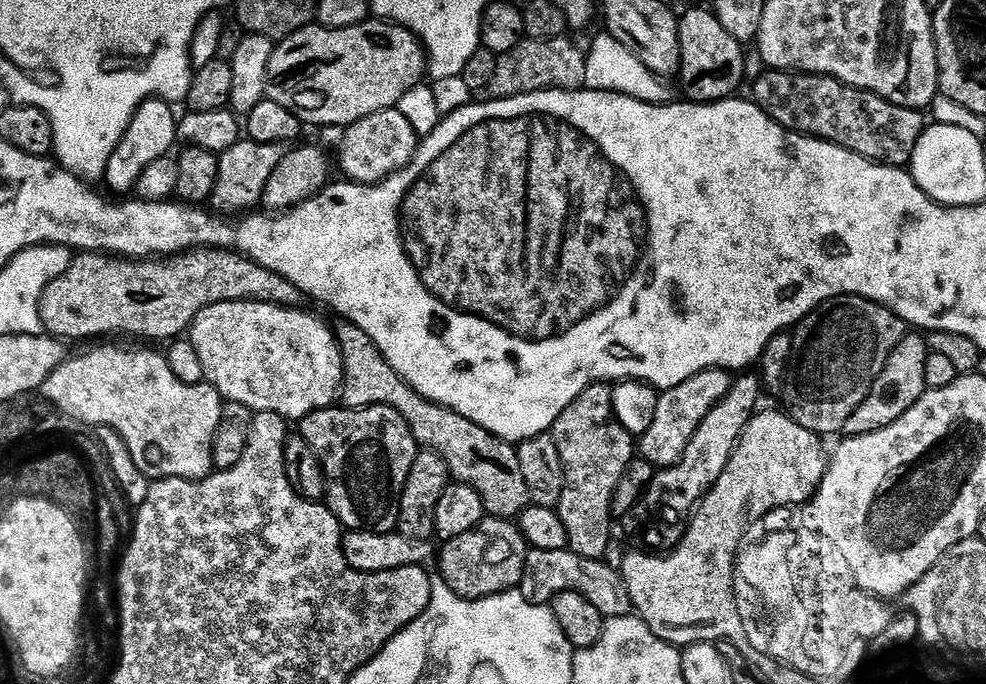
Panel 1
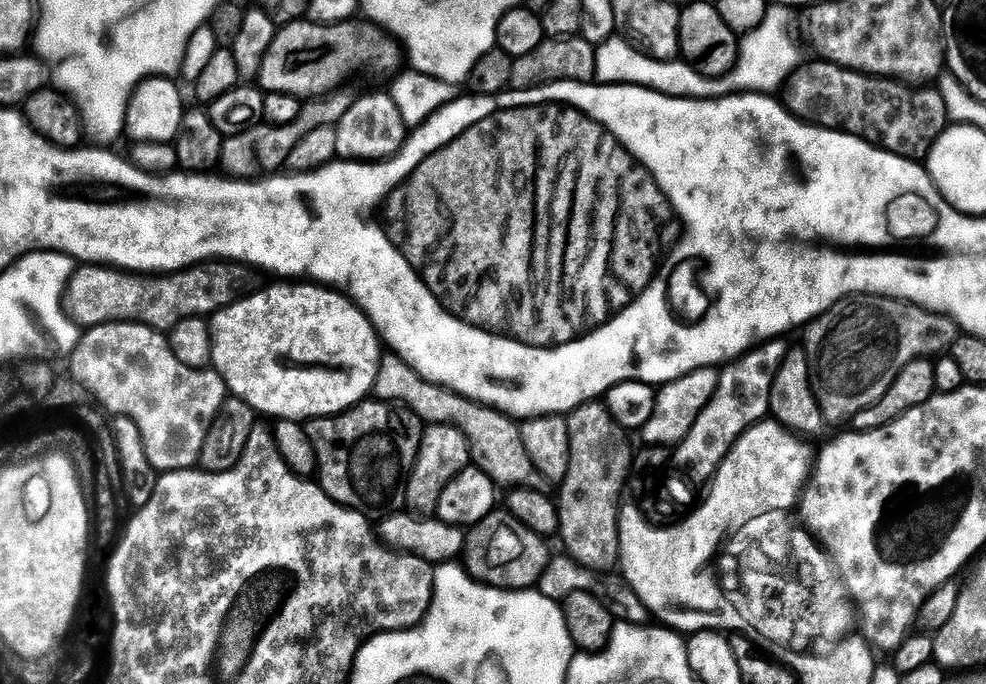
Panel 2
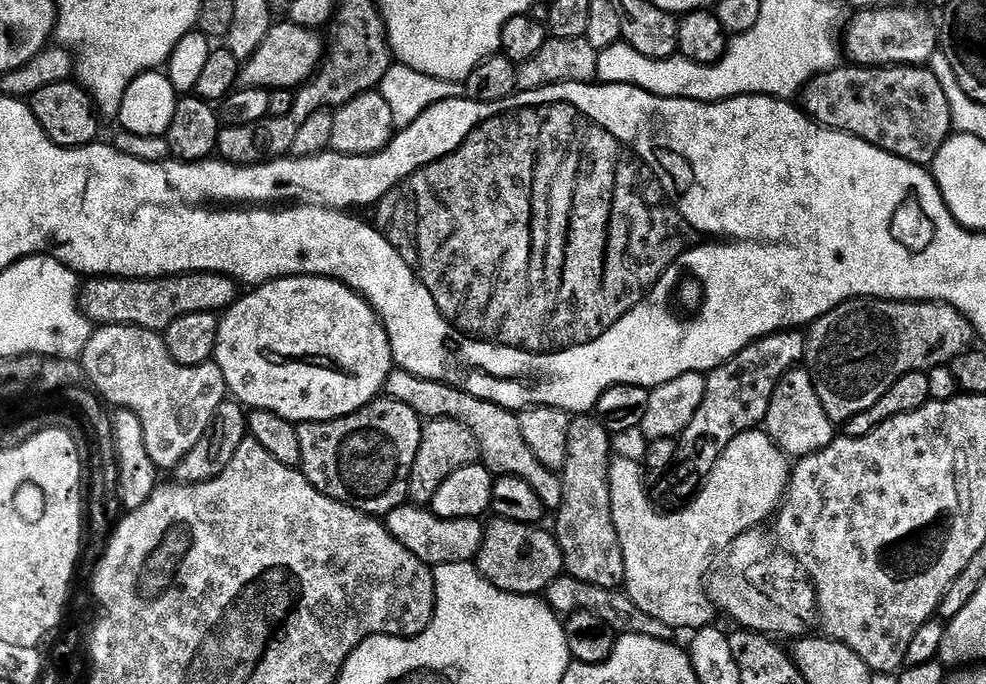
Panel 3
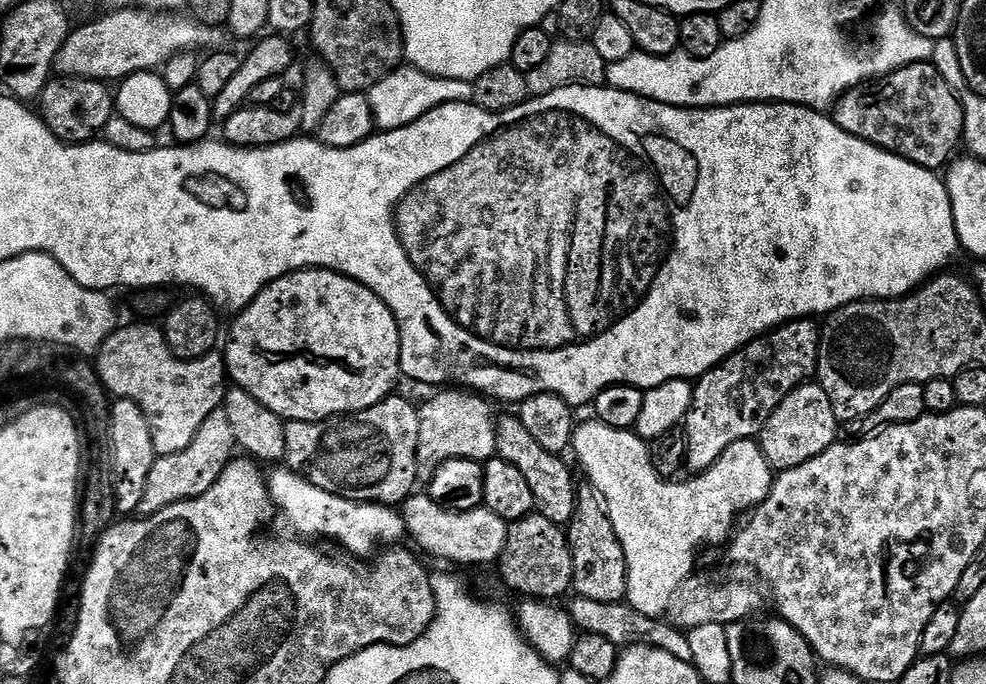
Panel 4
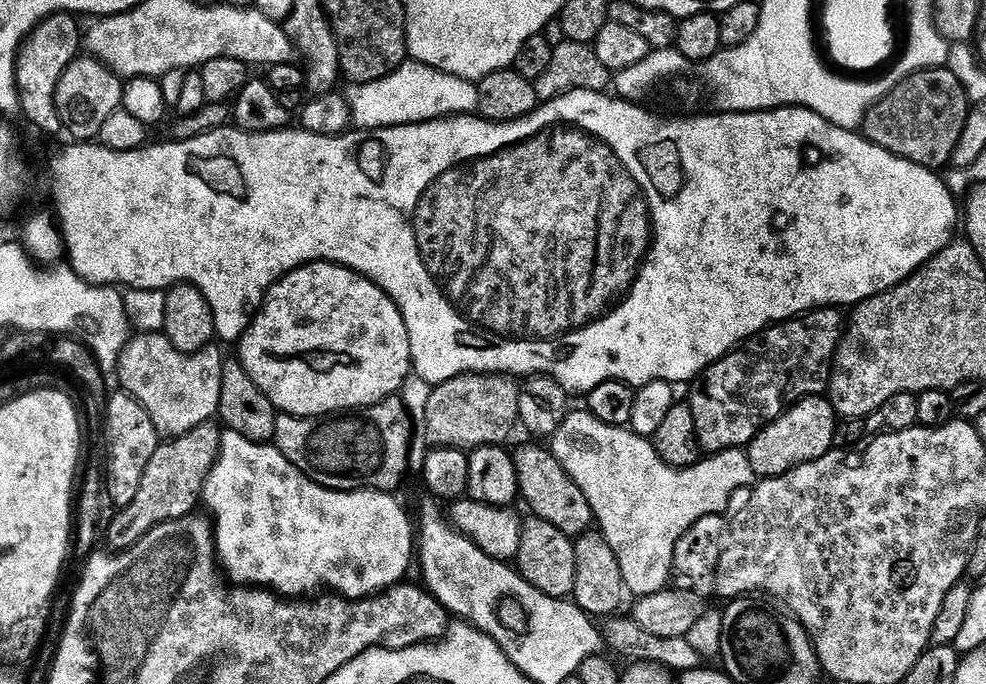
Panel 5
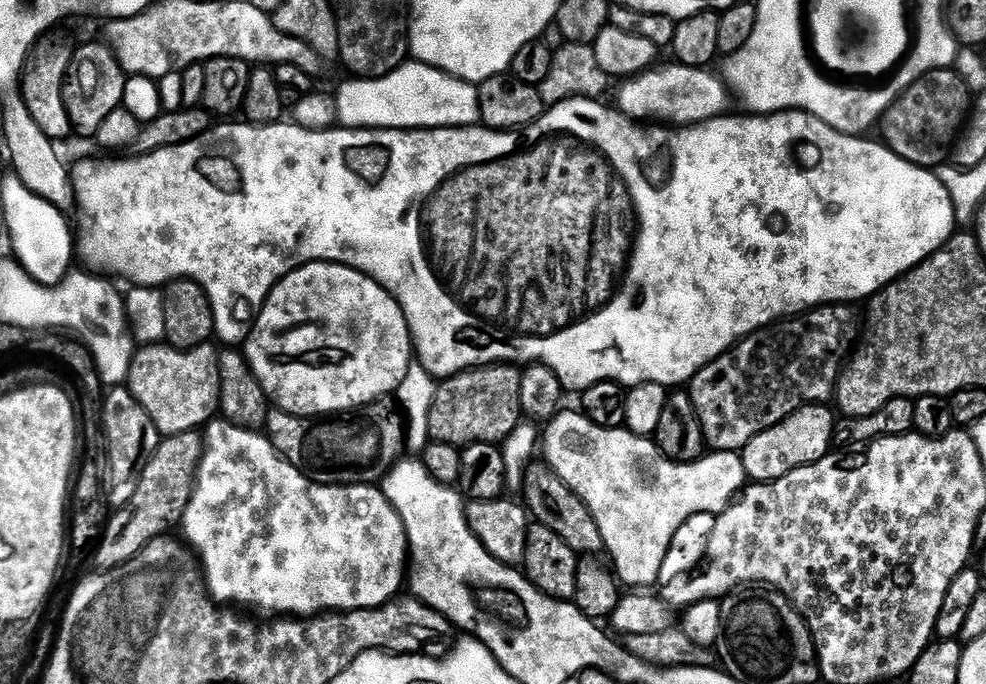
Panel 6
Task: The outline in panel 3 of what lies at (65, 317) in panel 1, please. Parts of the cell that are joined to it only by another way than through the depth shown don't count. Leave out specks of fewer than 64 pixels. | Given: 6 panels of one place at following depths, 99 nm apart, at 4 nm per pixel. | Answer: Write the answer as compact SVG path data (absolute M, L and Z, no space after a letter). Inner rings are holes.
M185 272L182 276L129 278L98 276L89 279L80 289L80 309L93 325L126 324L130 328L145 328L165 333L183 315L199 312L223 313L238 299L237 281L220 272Z

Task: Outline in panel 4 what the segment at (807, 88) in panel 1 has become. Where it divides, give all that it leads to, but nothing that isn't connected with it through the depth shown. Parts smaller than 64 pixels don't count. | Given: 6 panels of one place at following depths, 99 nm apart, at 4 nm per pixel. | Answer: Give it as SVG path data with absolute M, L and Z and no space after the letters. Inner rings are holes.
M931 62L907 64L889 76L840 93L830 115L846 134L901 156L911 164L940 170L953 159L952 151L961 147L964 138L963 106L960 96L952 90L953 85Z

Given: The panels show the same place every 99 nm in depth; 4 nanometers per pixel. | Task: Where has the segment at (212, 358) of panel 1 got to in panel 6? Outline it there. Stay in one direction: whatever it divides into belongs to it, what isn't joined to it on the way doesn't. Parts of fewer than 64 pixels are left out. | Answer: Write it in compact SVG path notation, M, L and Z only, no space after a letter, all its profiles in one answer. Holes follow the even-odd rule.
M317 260L314 264L304 264L296 268L288 276L283 276L274 287L272 287L272 296L275 299L284 300L276 308L280 315L280 320L284 325L277 330L276 336L284 340L288 347L288 353L285 356L248 356L248 364L252 367L252 373L258 378L262 390L268 395L269 401L279 411L288 412L291 416L328 416L332 412L351 412L353 408L362 408L365 404L375 404L381 398L388 398L399 388L402 378L406 378L406 370L414 363L414 345L412 342L412 332L408 329L408 323L404 317L404 311L400 309L400 302L396 297L391 296L387 290L376 280L369 280L368 275L359 272L356 268L351 268L345 264L330 264L327 260Z

